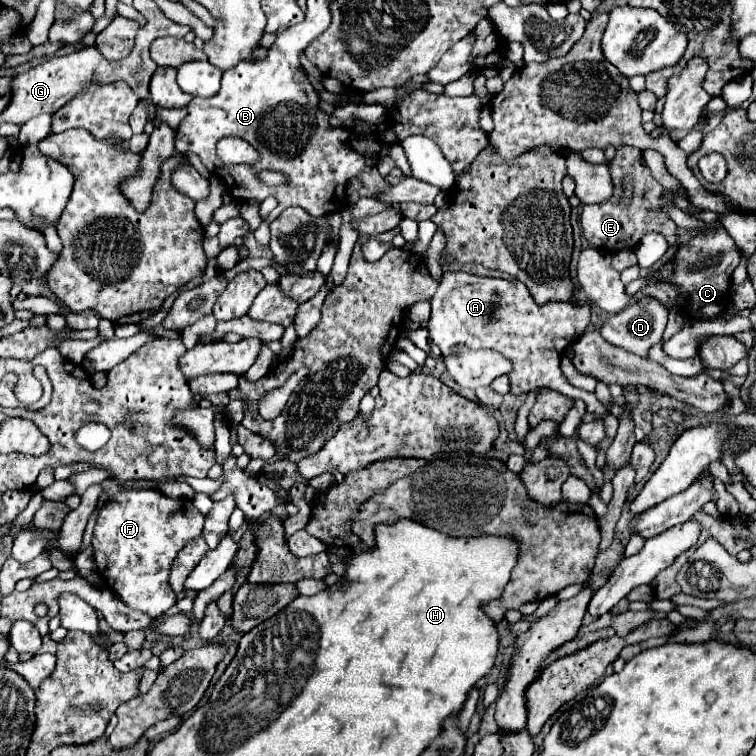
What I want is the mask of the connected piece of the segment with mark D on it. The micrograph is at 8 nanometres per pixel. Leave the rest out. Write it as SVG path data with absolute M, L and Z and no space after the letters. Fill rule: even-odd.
M649 299L645 305L631 303L601 327L601 337L615 347L647 359L649 349L662 342L667 315L669 307L659 299Z

